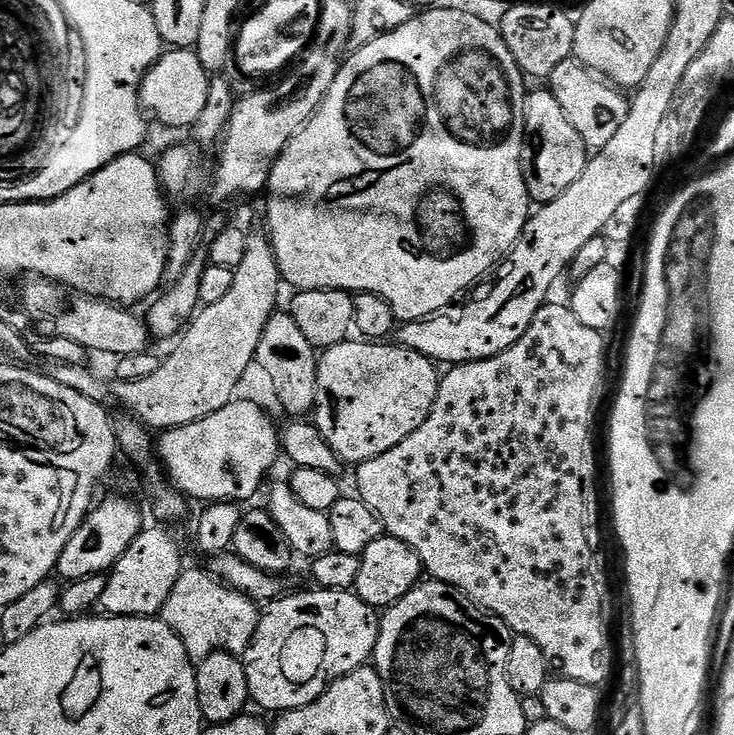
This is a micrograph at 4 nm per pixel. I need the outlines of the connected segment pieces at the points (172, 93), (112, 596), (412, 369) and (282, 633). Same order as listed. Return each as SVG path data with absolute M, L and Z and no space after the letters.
M187 48L165 51L140 83L140 103L166 127L191 129L198 114L202 114L202 109L206 107L209 79L210 74L202 62L198 62L195 51Z
M164 526L145 527L107 573L108 585L102 590L96 608L105 616L151 616L163 609L182 571L180 544Z
M349 338L319 353L314 423L345 465L355 466L410 438L430 414L442 379L437 365L398 342Z
M329 588L296 592L271 601L261 611L257 632L243 653L244 673L248 694L253 705L265 708L271 714L293 712L302 706L310 706L338 678L365 667L373 659L378 642L380 616L377 609L363 604L355 591L335 592Z

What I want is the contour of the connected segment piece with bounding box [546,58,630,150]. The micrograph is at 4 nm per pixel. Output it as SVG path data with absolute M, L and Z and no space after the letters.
M575 58L561 62L554 69L554 74L546 78L546 84L554 98L558 98L558 106L562 106L566 119L573 124L574 130L578 130L578 134L582 134L582 142L586 142L590 150L606 146L606 142L614 138L618 126L626 122L629 97L611 80L598 74L594 69L587 68Z

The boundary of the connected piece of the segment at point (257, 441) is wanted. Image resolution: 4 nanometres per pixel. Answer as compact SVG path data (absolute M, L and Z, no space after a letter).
M233 398L214 414L186 426L161 431L158 436L158 460L171 487L193 501L241 502L260 488L268 471L281 455L278 424L252 400Z

